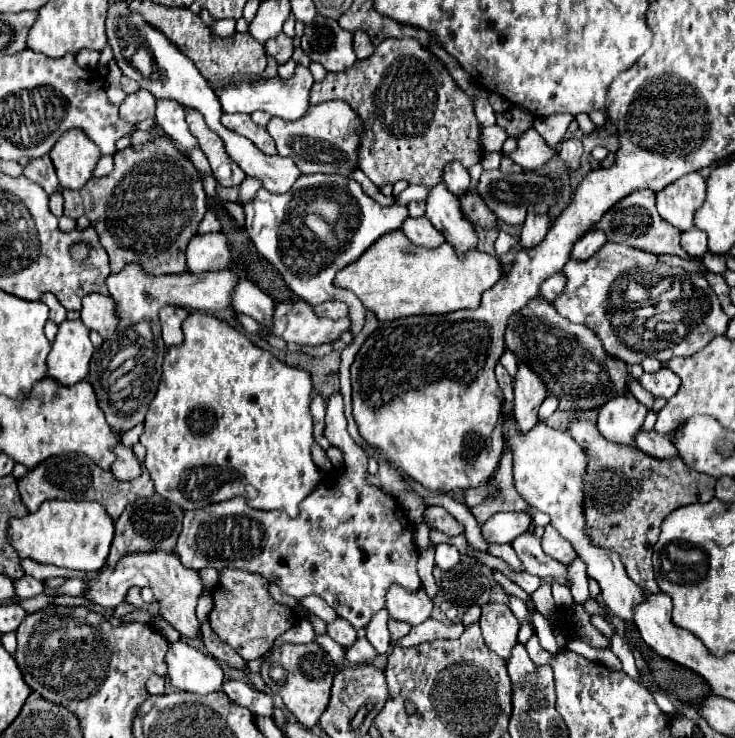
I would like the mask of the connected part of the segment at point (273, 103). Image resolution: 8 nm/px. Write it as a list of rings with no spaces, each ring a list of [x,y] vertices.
[[[296,66],[296,74],[290,80],[284,78],[256,78],[256,80],[238,80],[238,82],[228,82],[226,86],[216,90],[216,98],[222,106],[222,112],[226,114],[252,114],[256,110],[264,110],[272,116],[280,116],[284,120],[296,120],[304,116],[304,110],[308,110],[308,94],[312,88],[312,74],[304,66]]]

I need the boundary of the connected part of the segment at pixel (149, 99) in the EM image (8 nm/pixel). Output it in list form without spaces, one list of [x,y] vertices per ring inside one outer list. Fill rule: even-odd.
[[[136,90],[134,94],[128,94],[126,100],[120,104],[120,116],[126,122],[142,122],[154,116],[154,110],[156,98],[148,94],[148,90]]]

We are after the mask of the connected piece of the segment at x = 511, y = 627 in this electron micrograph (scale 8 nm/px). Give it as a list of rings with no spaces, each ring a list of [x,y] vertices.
[[[484,604],[482,616],[480,616],[480,628],[486,640],[486,646],[496,652],[502,660],[508,658],[512,652],[512,646],[518,644],[518,620],[512,614],[512,610],[506,604]]]

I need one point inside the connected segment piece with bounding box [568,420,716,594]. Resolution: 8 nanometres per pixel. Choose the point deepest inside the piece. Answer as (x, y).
(627, 495)

